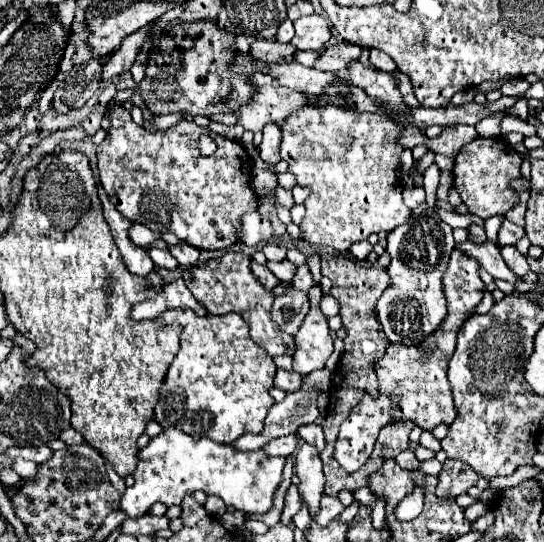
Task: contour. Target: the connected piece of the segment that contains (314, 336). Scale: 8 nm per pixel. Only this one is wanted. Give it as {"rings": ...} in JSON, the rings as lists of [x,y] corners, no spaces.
{"rings":[[[311,288],[309,296],[311,296],[311,310],[305,316],[303,326],[295,334],[295,354],[293,354],[293,370],[301,376],[323,368],[333,352],[331,330],[327,326],[327,318],[319,310],[321,292]]]}

